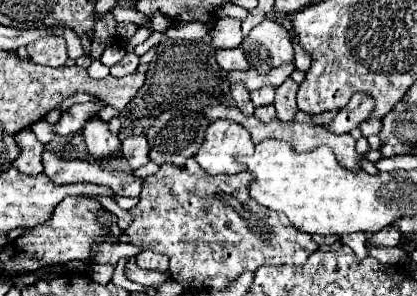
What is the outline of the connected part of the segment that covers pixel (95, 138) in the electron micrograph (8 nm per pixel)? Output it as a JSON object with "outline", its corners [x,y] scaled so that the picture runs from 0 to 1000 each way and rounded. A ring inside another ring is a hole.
{"outline":[[[223,399],[218,412],[204,419],[199,466],[209,486],[209,514],[223,527],[223,541],[233,541],[242,554],[261,547],[266,534],[281,534],[281,520],[290,507],[285,466],[261,446],[257,412],[242,412],[233,399]]]}

